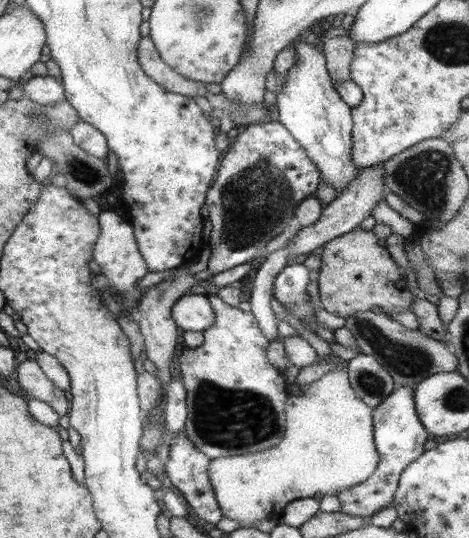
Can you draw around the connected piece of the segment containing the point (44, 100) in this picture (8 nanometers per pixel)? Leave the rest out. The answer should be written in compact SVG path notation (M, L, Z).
M28 75L22 79L24 97L31 102L48 105L64 100L62 84L57 78L50 76Z

